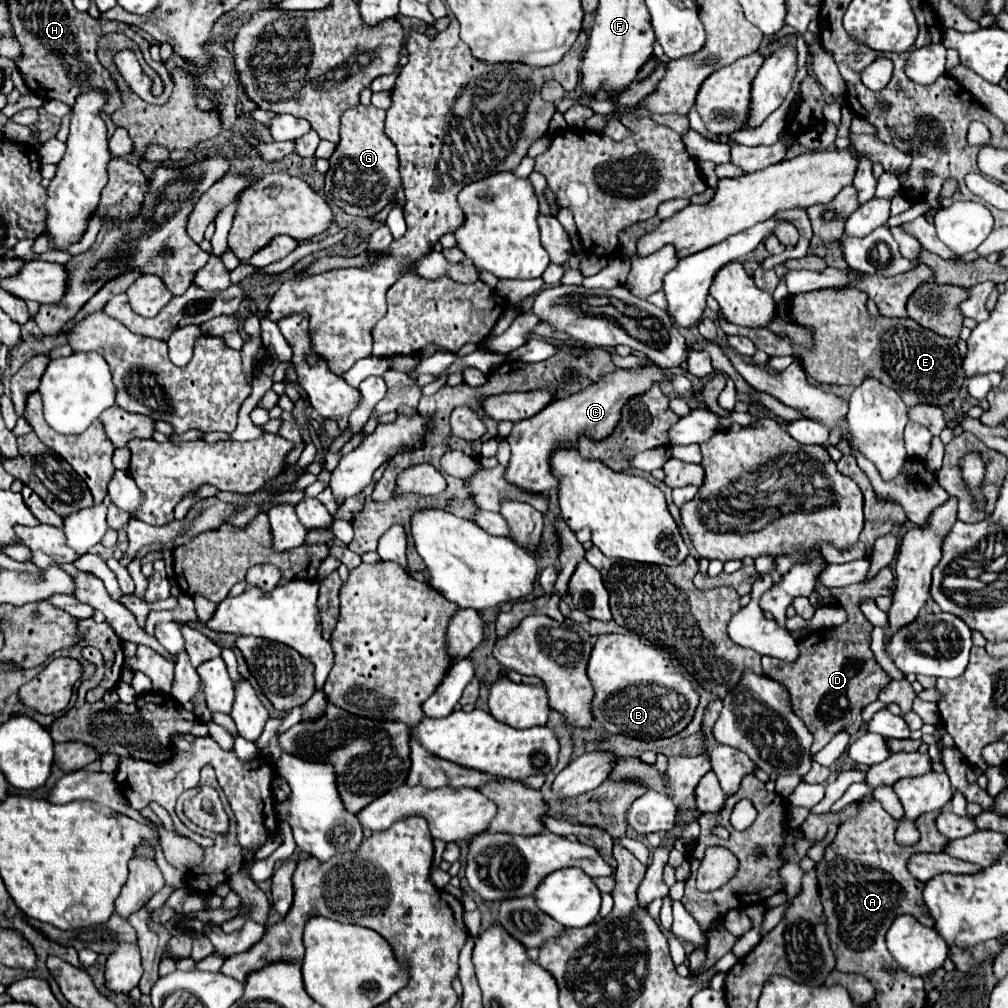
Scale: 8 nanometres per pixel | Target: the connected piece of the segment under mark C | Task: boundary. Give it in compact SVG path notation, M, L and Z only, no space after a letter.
M652 362L638 370L616 370L604 376L602 380L598 380L596 384L592 384L590 388L586 388L584 392L572 394L570 398L564 398L564 400L554 400L536 416L516 422L508 436L512 456L510 456L510 464L504 470L504 478L512 486L530 494L544 494L552 490L552 486L556 488L558 480L552 476L548 466L548 454L552 452L552 448L560 444L578 446L578 434L586 434L592 440L606 438L612 432L612 428L618 424L624 402L632 396L646 392L662 376L664 376L662 370Z

